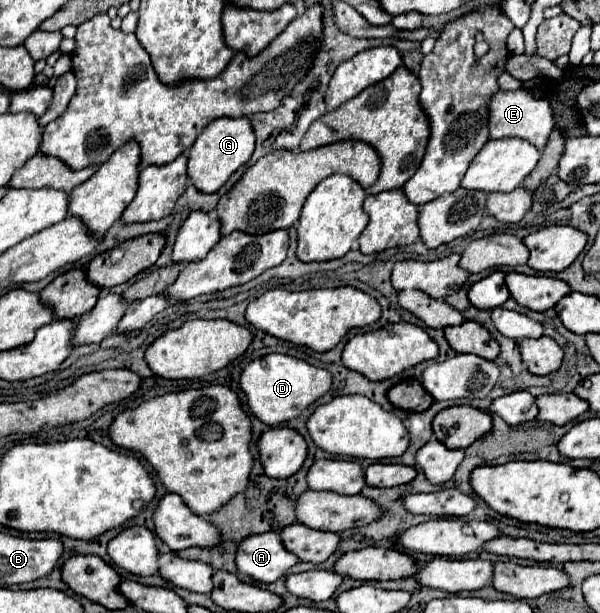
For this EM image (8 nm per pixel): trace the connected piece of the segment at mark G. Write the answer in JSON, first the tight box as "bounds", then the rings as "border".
{"bounds":[188,118,256,192],"border":[[[216,118],[202,130],[194,146],[188,150],[188,178],[202,192],[216,192],[234,170],[250,160],[254,142],[256,136],[250,118]]]}

